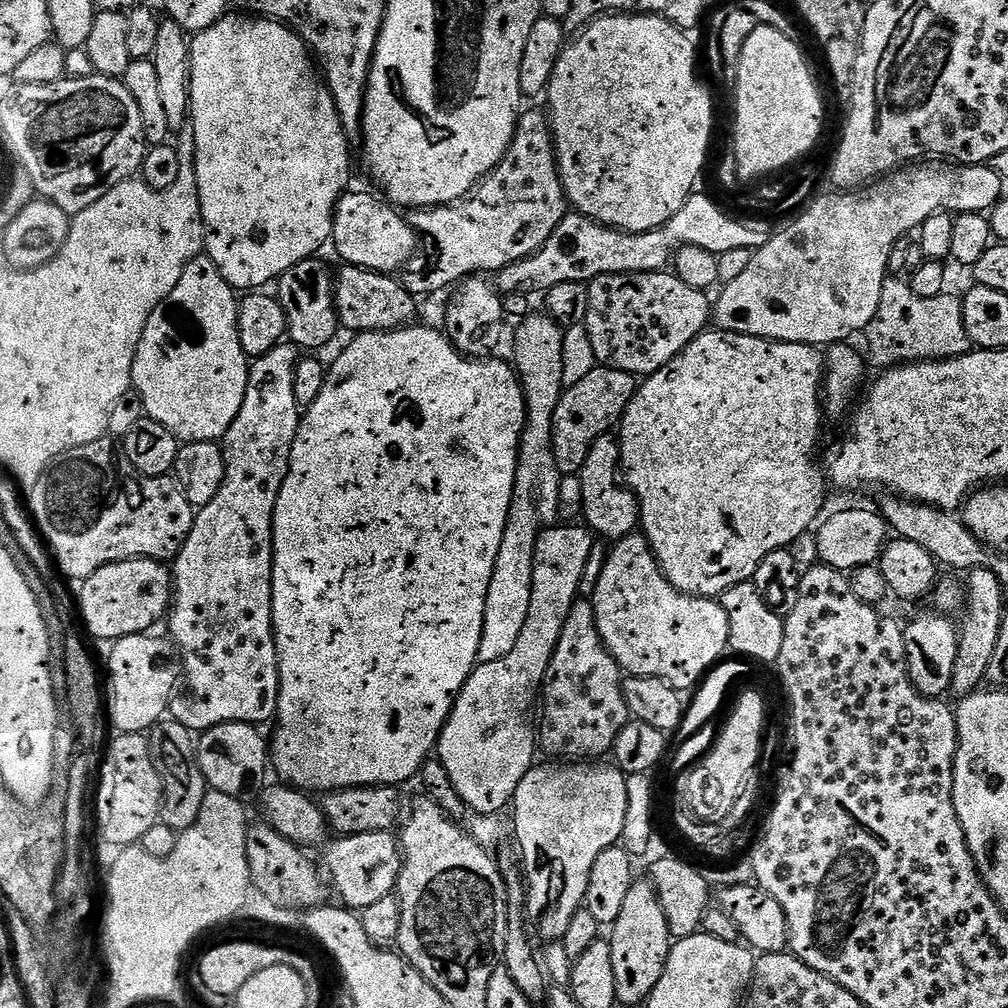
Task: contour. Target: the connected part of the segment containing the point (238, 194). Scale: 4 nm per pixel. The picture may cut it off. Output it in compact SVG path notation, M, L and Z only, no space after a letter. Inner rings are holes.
M225 14L217 24L207 28L205 32L195 33L190 40L192 45L190 129L192 128L192 144L196 147L196 152L194 151L196 185L200 195L200 209L204 223L202 248L206 255L213 260L218 274L222 274L222 278L226 278L226 282L231 288L260 290L279 280L283 272L290 270L290 266L294 266L303 260L313 259L319 253L316 251L323 244L327 245L331 241L332 219L336 213L336 203L349 187L348 143L350 143L350 137L342 126L332 92L327 83L322 82L318 75L317 65L310 55L310 49L301 40L298 33L278 20L257 18L252 14L232 15Z

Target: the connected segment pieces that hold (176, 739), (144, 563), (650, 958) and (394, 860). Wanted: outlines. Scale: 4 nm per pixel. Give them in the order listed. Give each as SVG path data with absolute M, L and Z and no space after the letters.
M165 718L151 729L150 743L154 766L164 787L164 805L160 807L161 821L172 827L177 834L185 832L190 826L194 826L194 822L198 822L198 812L202 810L206 791L206 781L196 761L194 734L177 720Z
M119 560L102 566L83 581L80 612L92 636L115 642L123 636L147 633L167 617L174 595L172 568L159 560Z
M637 879L632 883L630 894L626 894L626 903L622 905L622 914L618 914L610 932L617 1001L621 1005L643 1005L654 986L658 986L658 978L662 978L662 970L666 970L668 955L671 954L674 943L666 914L662 912L662 902L658 902L656 887L651 879Z
M392 832L340 836L330 844L323 849L324 864L332 875L333 886L345 900L341 901L349 909L362 910L396 892L396 883L400 881L402 849L399 839Z

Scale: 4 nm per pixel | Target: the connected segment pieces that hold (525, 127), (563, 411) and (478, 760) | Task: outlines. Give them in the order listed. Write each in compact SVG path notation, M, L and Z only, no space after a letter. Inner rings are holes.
M536 108L521 111L516 117L514 138L502 162L498 162L496 169L489 172L469 195L456 204L438 204L434 208L418 208L407 213L408 225L418 237L418 251L408 261L402 283L413 296L423 298L443 288L451 289L469 276L500 272L506 266L534 255L569 212L568 198L560 181L560 168L556 164L552 125L541 109L540 112Z
M603 366L593 369L576 384L572 385L571 383L565 389L563 398L559 400L558 408L555 410L554 422L552 423L552 449L554 450L555 464L562 476L577 475L580 472L586 462L586 455L590 452L590 446L598 437L609 433L619 423L638 387L637 377L632 376L629 372Z
M545 527L538 542L534 546L534 578L530 594L530 611L526 613L526 623L518 634L518 643L514 650L506 654L506 658L497 658L495 662L477 663L470 678L456 695L450 718L444 724L438 745L438 759L446 768L453 788L462 798L468 810L478 815L495 817L504 808L511 805L516 796L522 778L537 763L538 728L532 724L532 711L537 711L538 697L541 695L546 670L550 670L550 658L554 658L554 650L558 647L558 638L562 638L562 626L566 626L566 618L576 605L580 596L582 570L586 570L586 562L590 558L590 550L594 536L587 527L556 528Z

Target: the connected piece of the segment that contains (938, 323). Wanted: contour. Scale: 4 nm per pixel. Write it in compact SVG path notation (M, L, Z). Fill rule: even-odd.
M889 278L882 286L882 302L868 323L867 355L871 363L881 364L881 369L895 368L901 364L915 364L925 360L951 360L969 351L966 322L962 318L962 300L959 295L945 294L938 298L918 298L911 283L900 278Z

